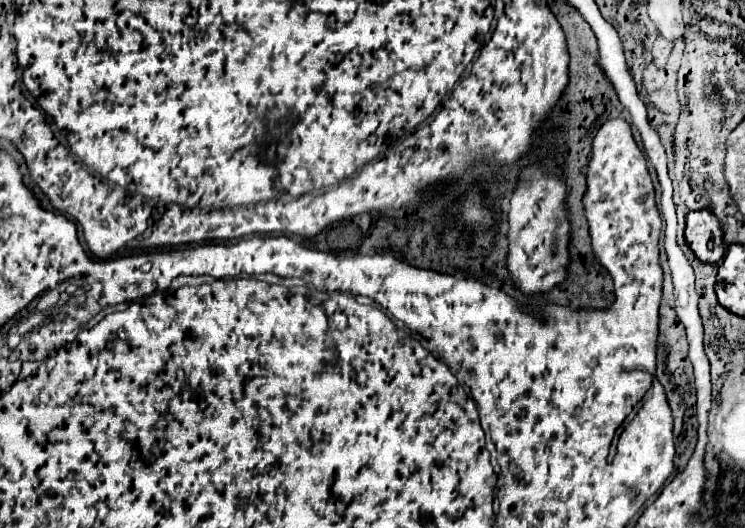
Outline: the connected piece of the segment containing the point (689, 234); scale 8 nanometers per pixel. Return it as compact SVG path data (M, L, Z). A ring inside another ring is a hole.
M708 210L686 214L686 244L704 264L716 264L724 258L724 242L720 222Z

